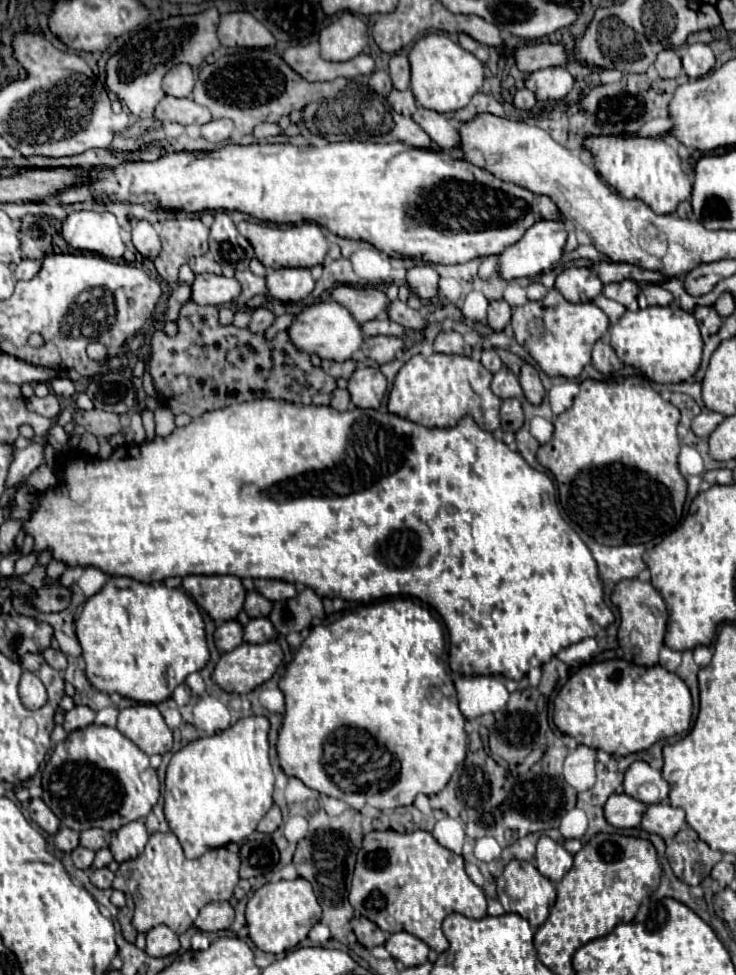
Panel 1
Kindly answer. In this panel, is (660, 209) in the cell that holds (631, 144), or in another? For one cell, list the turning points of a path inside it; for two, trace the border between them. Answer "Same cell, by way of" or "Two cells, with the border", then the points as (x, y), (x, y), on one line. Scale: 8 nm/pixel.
Same cell, by way of (654, 178), (661, 195)

